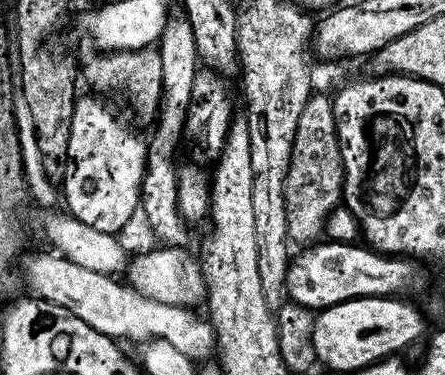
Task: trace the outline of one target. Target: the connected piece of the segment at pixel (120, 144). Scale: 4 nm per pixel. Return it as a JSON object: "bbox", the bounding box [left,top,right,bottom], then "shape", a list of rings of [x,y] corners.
{"bbox":[62,95,148,234],"shape":[[[89,95],[90,97],[81,96],[74,107],[74,119],[70,127],[70,143],[68,144],[68,164],[63,166],[62,174],[64,173],[64,189],[62,185],[62,199],[68,204],[67,212],[71,216],[80,220],[88,227],[92,227],[97,231],[108,232],[110,234],[119,234],[119,229],[124,229],[132,221],[132,216],[137,216],[138,210],[141,208],[140,203],[140,188],[144,182],[144,168],[148,166],[148,147],[145,138],[140,138],[138,134],[132,129],[127,129],[106,106],[103,105],[101,98],[96,95]]]}

